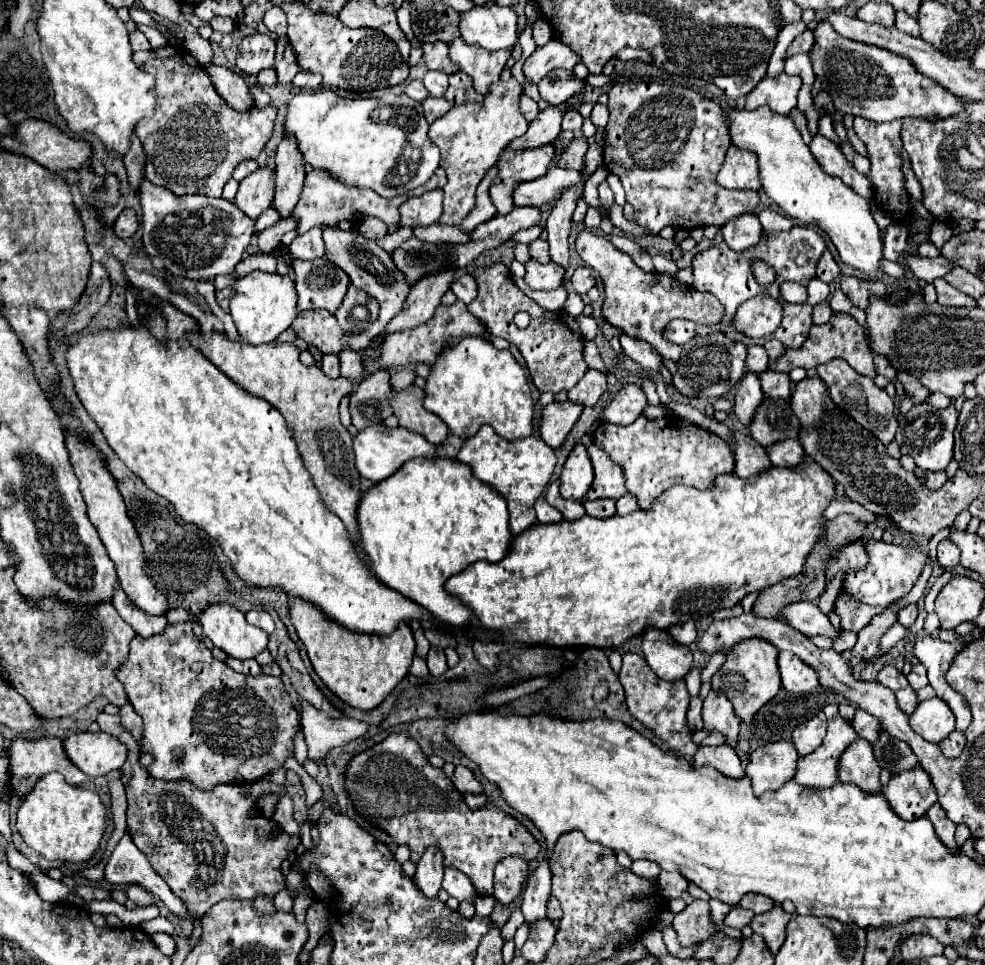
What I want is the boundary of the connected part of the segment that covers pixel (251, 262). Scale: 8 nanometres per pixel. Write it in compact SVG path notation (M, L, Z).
M256 254L256 256L246 256L242 262L236 266L236 276L242 278L252 270L262 270L262 272L276 272L276 258L268 254Z

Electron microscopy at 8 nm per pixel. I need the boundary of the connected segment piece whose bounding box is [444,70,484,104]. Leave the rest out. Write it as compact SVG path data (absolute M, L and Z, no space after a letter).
M462 70L450 76L450 86L444 94L446 100L452 100L454 104L464 104L464 102L482 102L484 96L476 94L474 86L472 86L472 78L468 78L468 74L464 74Z

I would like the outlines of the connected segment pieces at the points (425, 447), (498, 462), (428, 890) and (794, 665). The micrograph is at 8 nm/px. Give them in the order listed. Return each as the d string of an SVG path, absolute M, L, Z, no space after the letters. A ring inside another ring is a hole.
M368 426L354 436L354 462L360 476L376 482L392 476L406 460L418 456L436 456L436 448L420 434L404 430L404 428L388 428L388 426Z
M482 426L476 436L468 438L458 454L460 462L468 462L472 466L472 472L476 478L486 482L492 490L496 490L500 496L506 498L508 512L510 512L510 532L516 536L530 528L536 522L534 502L536 498L546 490L554 466L556 456L554 450L538 436L528 436L522 440L508 442L500 438L492 426Z
M430 846L428 852L424 852L418 862L414 882L428 898L436 898L442 876L444 876L444 856L440 854L440 850L436 850L436 846Z
M788 652L778 654L778 668L782 676L782 686L790 692L810 692L818 686L816 670L804 666L800 658Z

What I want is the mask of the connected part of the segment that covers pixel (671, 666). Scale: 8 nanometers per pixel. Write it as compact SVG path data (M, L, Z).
M646 630L642 652L650 668L664 680L684 678L692 668L692 652L680 646L666 630Z

